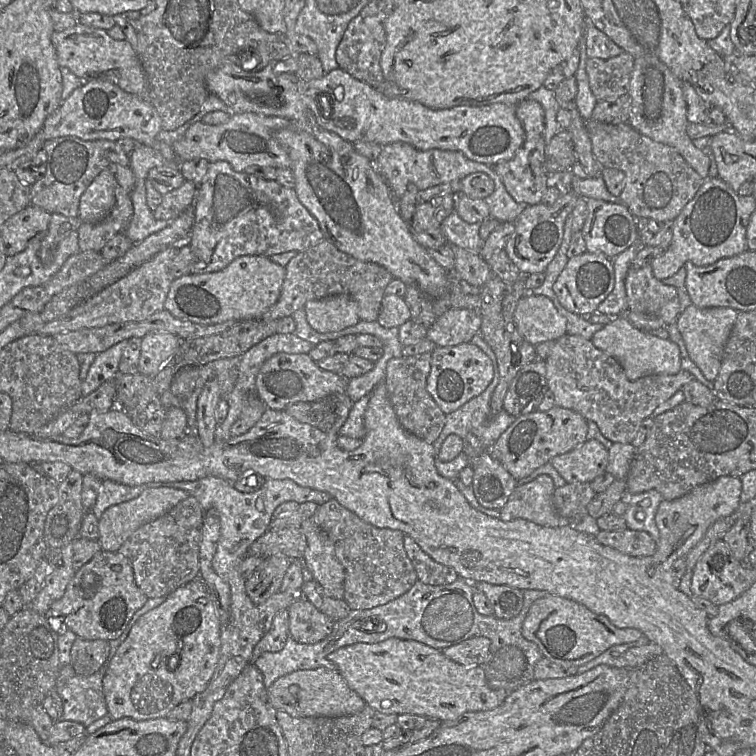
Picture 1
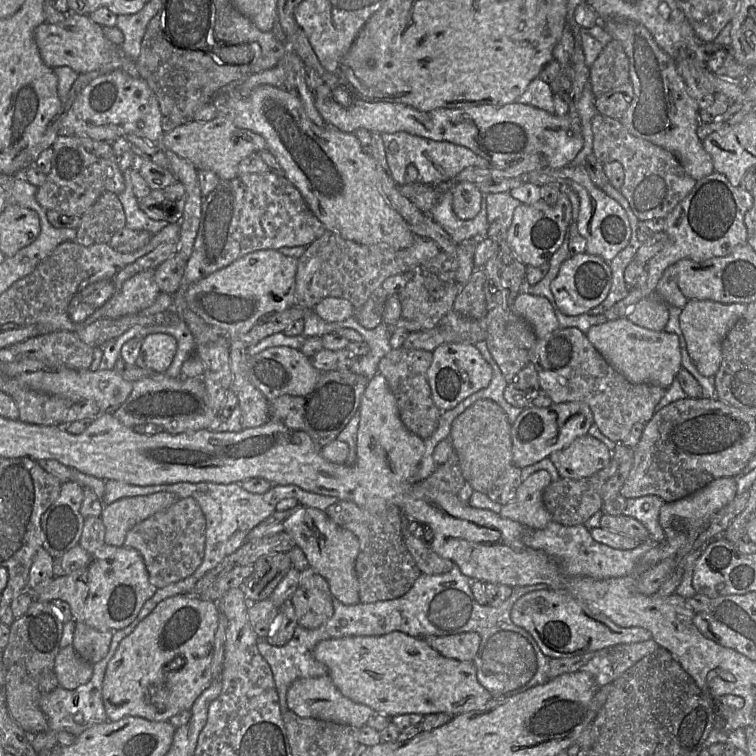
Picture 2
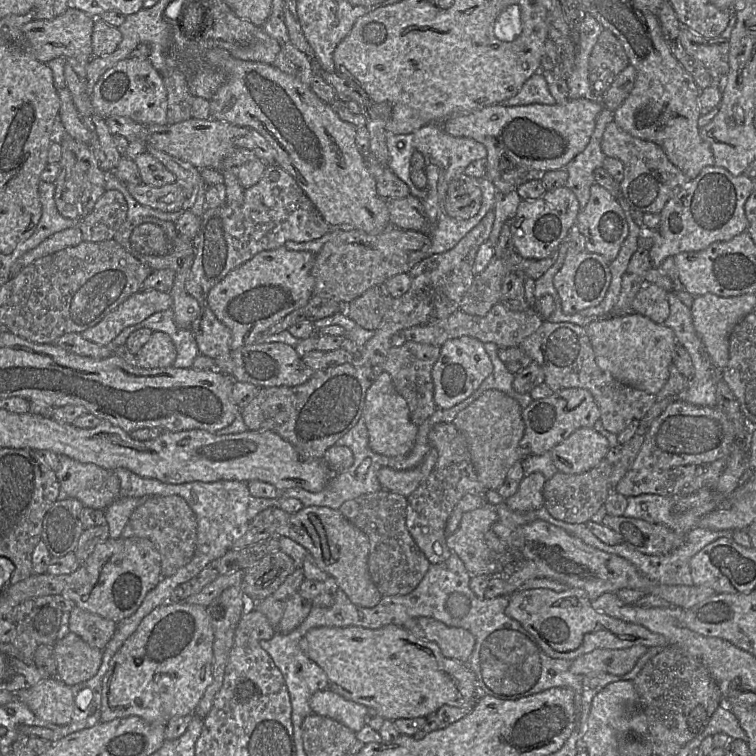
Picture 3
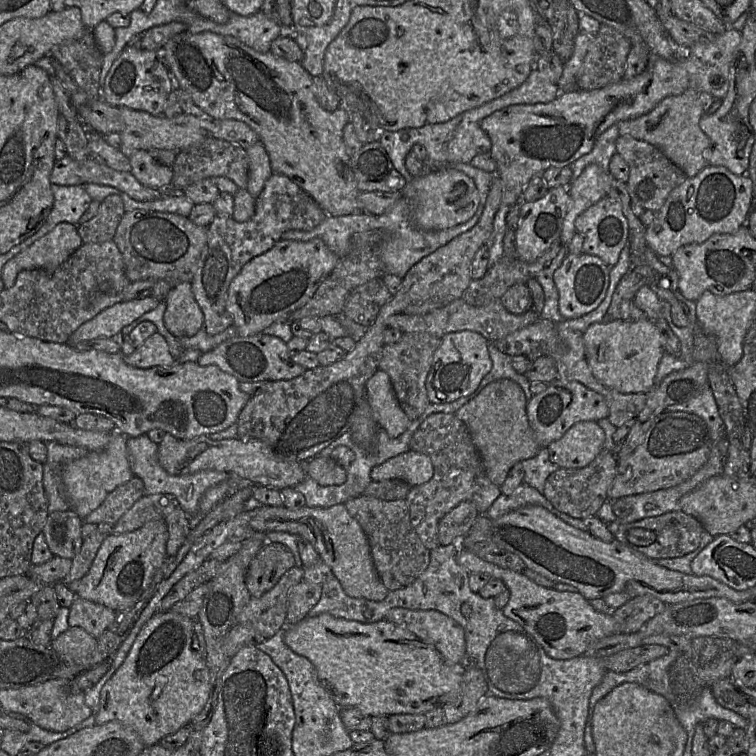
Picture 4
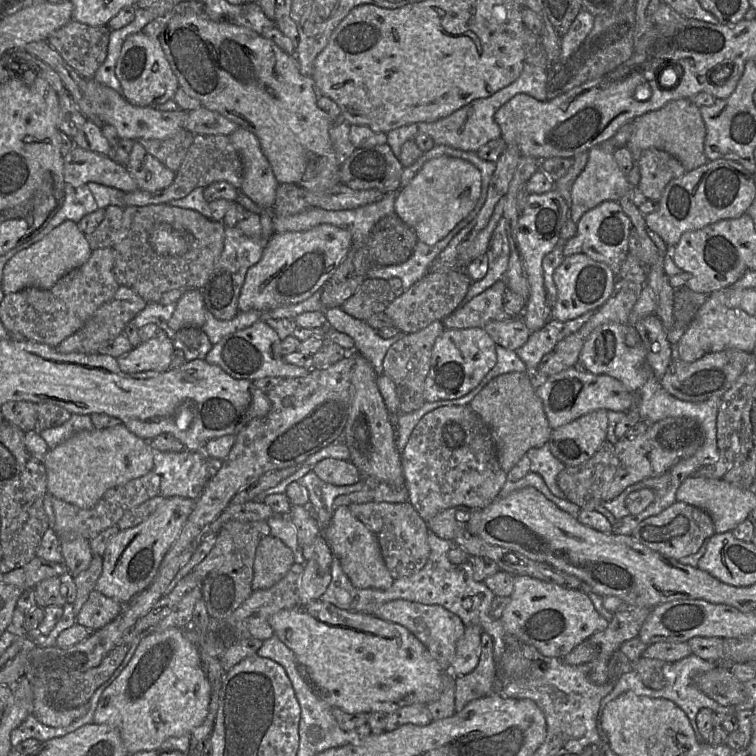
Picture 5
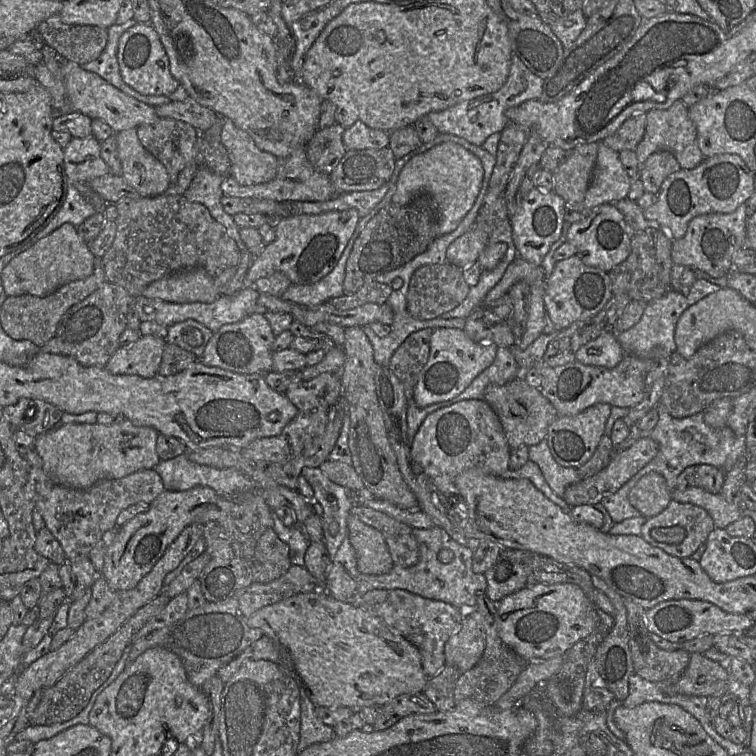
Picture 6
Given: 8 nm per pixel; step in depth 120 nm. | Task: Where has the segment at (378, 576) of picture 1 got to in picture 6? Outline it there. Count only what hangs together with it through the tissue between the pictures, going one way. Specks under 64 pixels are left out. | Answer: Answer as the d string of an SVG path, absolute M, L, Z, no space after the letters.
M353 505L350 514L380 531L394 565L409 567L419 560L419 546L412 527L372 508Z

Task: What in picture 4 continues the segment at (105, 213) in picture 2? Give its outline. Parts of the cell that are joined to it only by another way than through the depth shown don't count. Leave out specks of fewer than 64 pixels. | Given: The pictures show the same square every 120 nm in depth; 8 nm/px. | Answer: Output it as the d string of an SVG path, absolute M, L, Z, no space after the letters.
M109 195L101 203L97 214L78 225L83 243L103 243L114 238L116 229L125 214L119 195Z

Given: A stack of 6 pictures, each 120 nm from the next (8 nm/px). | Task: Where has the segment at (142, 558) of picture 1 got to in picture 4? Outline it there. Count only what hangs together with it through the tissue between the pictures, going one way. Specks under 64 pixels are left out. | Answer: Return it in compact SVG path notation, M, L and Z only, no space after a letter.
M173 494L143 495L114 525L116 534L134 531L152 520L163 520L168 529L166 554L175 556L190 533L191 516L184 511Z

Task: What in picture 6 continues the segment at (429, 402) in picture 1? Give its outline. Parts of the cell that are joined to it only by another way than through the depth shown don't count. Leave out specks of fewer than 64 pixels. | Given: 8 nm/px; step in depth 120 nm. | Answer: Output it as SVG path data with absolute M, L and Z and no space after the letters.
M431 329L411 333L395 350L387 368L400 380L408 401L412 401L418 375L430 353Z

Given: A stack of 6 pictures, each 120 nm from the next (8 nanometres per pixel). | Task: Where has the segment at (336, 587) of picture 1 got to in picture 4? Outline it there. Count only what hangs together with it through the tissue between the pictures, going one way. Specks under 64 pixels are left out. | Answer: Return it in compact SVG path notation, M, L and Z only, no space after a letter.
M345 504L329 508L306 506L301 509L262 505L250 521L250 526L254 531L288 532L309 541L350 597L382 601L389 592L374 568L367 535L358 521L349 514Z

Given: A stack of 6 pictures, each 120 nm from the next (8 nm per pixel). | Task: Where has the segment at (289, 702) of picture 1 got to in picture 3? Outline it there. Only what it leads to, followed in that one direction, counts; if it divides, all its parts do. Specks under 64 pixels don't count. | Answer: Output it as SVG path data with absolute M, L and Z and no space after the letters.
M326 689L315 692L309 702L313 714L334 719L357 733L365 726L368 708Z

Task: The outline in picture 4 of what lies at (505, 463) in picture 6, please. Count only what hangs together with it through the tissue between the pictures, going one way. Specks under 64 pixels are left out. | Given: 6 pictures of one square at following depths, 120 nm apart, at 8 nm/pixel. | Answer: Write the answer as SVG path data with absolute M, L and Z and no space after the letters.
M455 413L428 416L412 436L410 450L427 454L433 465L432 478L424 484L410 487L406 497L411 524L423 545L432 550L440 545L438 524L443 516L462 501L472 502L479 514L485 514L501 491L487 477L469 430Z

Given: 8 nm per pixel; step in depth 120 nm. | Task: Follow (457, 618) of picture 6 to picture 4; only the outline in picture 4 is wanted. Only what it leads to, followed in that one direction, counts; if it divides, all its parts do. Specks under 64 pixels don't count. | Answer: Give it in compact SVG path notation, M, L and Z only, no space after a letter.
M396 607L387 612L384 620L407 629L423 642L434 646L448 665L463 667L466 662L464 629L441 612Z

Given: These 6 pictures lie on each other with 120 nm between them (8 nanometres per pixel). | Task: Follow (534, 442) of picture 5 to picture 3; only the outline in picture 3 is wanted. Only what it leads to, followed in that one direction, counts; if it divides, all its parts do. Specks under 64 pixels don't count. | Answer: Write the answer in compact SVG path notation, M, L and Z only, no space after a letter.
M490 389L461 410L452 421L467 442L474 469L486 490L497 490L513 465L529 456L529 451L520 446L525 431L522 411L514 398Z

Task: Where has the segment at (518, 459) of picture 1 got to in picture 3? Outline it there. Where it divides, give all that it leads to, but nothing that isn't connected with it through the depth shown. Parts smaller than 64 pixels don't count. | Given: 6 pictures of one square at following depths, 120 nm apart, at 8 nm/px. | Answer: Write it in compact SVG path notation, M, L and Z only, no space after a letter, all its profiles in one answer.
M567 388L554 392L551 396L533 400L529 406L522 411L525 431L520 446L529 451L529 455L541 455L550 451L554 446L567 439L579 428L592 428L596 421L600 420L599 407L592 394L583 388Z

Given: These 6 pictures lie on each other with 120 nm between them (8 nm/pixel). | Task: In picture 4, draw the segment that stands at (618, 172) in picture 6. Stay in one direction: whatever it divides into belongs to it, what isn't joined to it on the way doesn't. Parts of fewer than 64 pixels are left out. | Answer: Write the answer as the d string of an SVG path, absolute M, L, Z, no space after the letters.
M589 164L577 178L572 179L567 186L570 202L560 236L564 245L568 246L576 232L576 218L590 206L608 196L614 179L609 171L603 170L597 164Z

